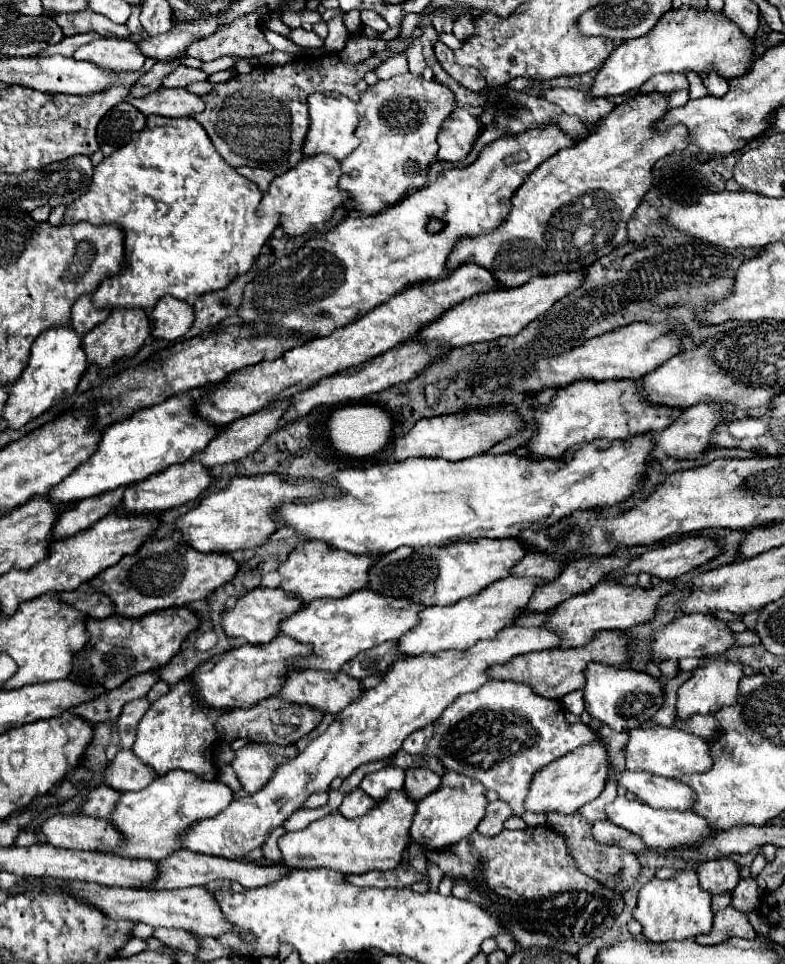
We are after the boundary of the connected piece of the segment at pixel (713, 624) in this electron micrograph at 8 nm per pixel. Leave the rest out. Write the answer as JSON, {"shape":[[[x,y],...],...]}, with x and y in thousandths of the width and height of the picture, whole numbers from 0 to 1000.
{"shape":[[[878,637],[878,639],[865,639],[860,645],[855,645],[847,654],[837,656],[834,668],[832,668],[832,683],[834,685],[868,685],[875,680],[885,683],[903,683],[903,680],[916,680],[926,676],[936,668],[936,656],[911,639],[901,637]]]}

